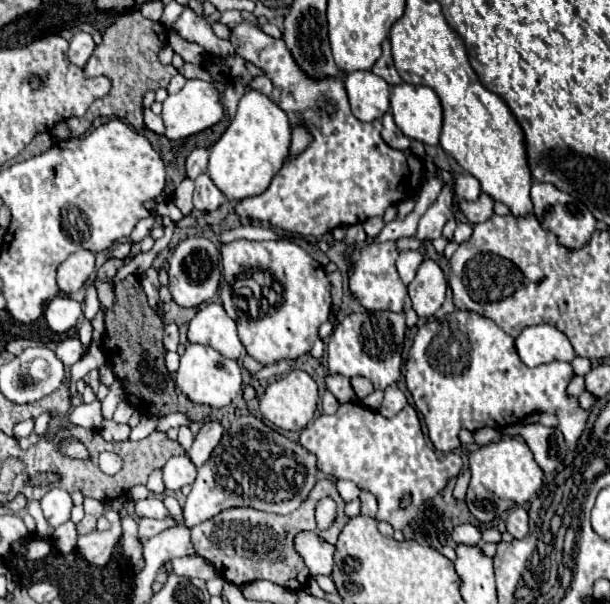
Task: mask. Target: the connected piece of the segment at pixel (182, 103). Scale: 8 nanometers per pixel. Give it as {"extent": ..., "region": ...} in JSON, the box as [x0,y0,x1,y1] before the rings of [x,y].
{"extent":[161,79,223,139],"region":[[[191,79],[191,81],[185,83],[185,87],[179,93],[169,95],[163,101],[163,113],[161,113],[161,117],[163,117],[163,123],[167,127],[165,135],[169,139],[185,139],[185,137],[201,133],[203,129],[213,127],[215,123],[221,121],[221,117],[223,117],[221,95],[219,95],[219,91],[217,91],[217,87],[213,83]]]}

